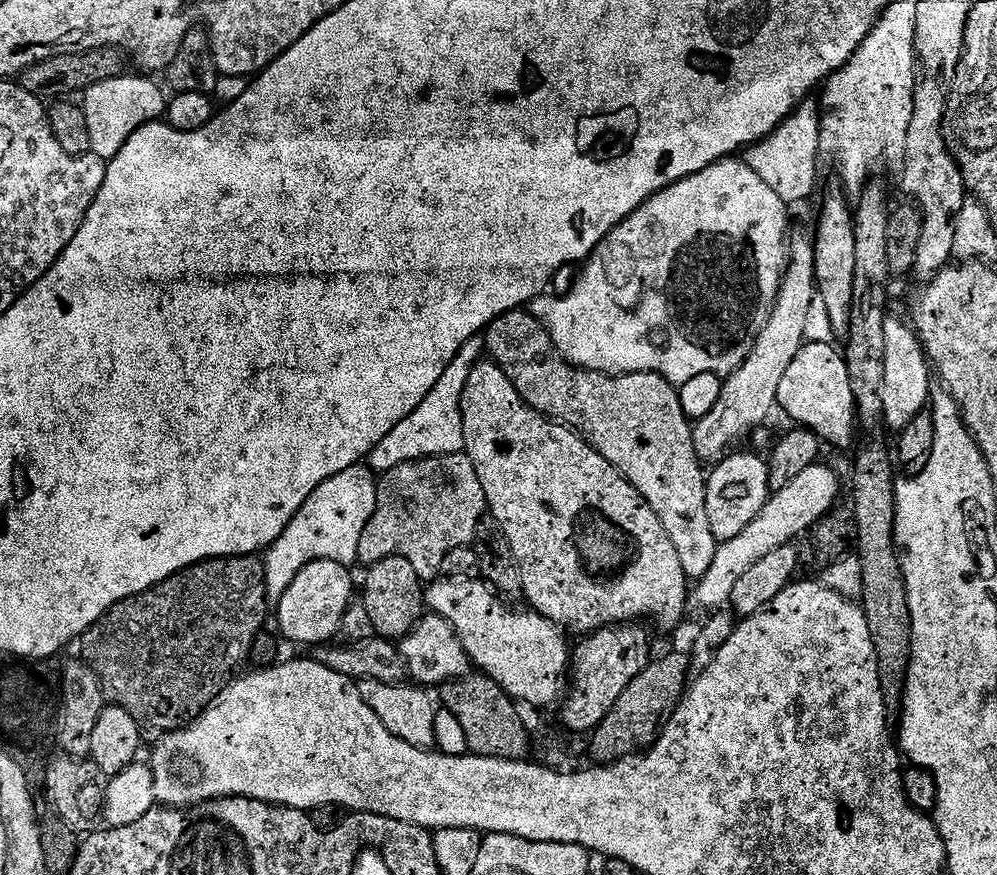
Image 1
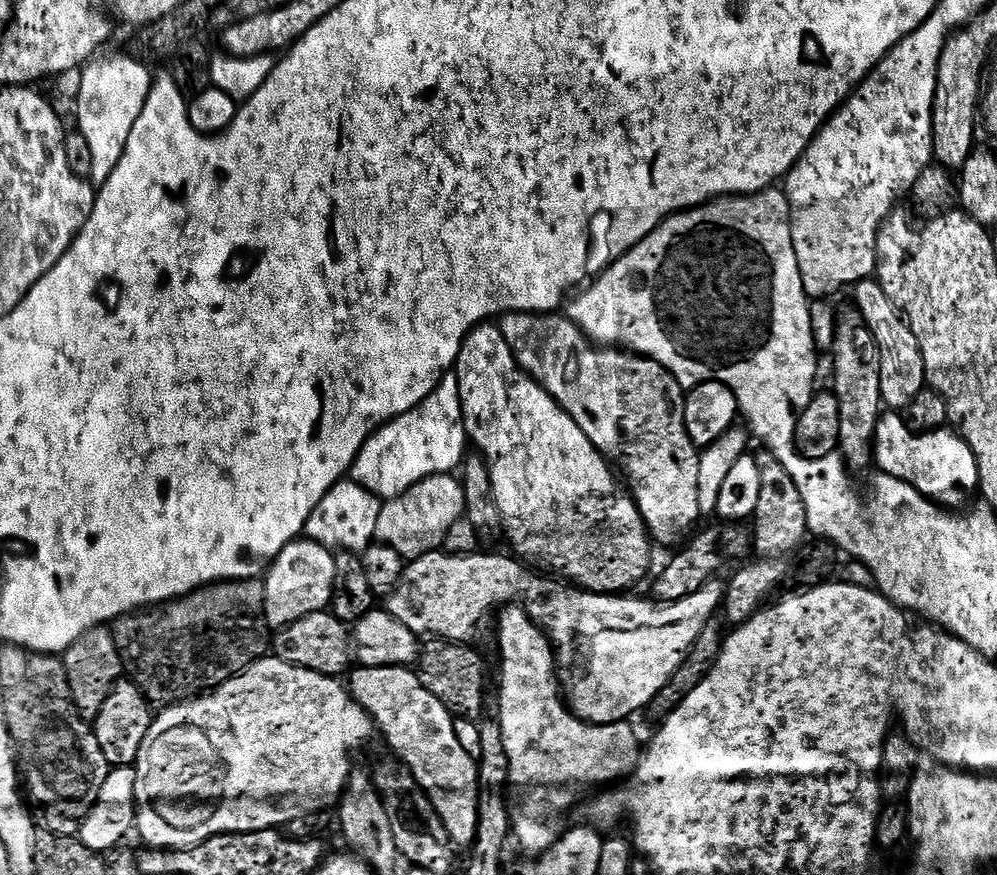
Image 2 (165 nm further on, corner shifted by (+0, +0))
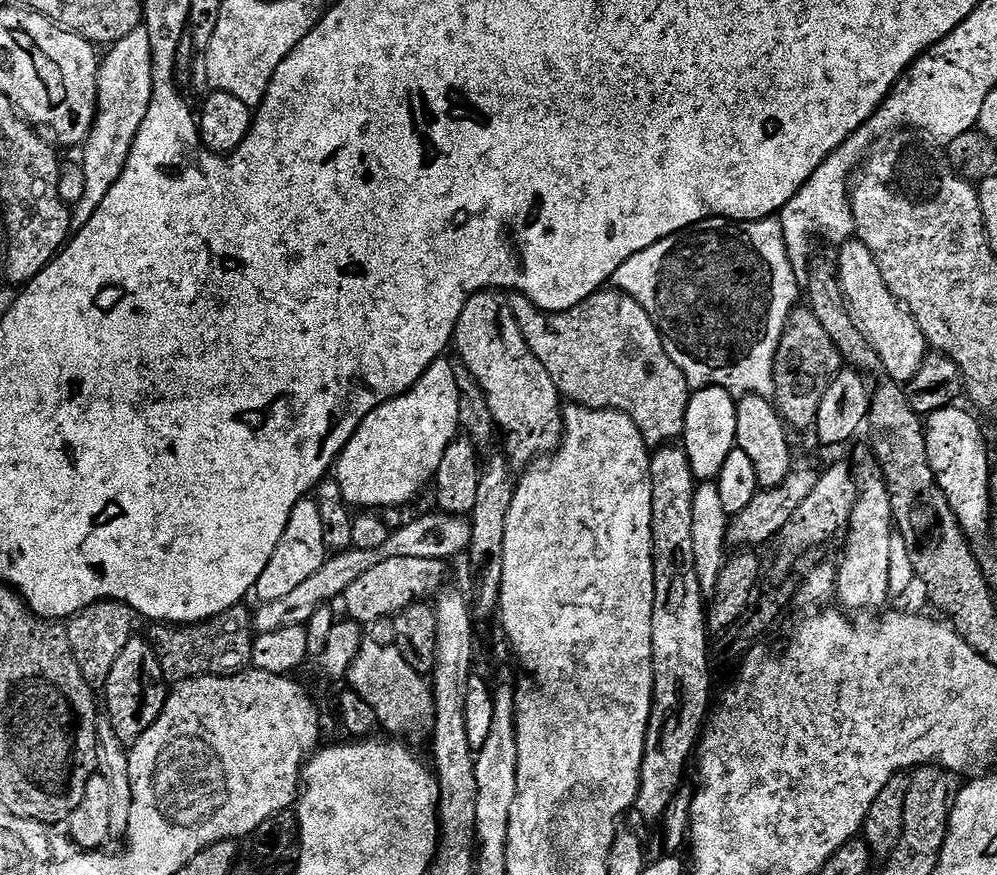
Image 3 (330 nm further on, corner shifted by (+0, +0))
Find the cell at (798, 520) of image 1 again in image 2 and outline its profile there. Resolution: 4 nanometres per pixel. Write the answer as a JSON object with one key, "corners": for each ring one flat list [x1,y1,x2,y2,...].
{"corners":[[437,550,420,556,417,560,411,561,405,567,402,578,396,581,396,588,386,597,386,611,394,618,398,618,398,622,402,622,402,626,406,626,411,632,416,633,417,637,424,636,441,636,444,642,468,642,472,635,476,632,476,627,487,618,492,612,495,604,508,604,511,600,520,600,523,596,528,596,528,612,533,621,542,629,545,636,548,637,549,644,552,645,554,657,556,659,556,675,558,683,562,689,563,699,566,701,572,713,580,720,585,720,587,724,618,724,621,722,631,721,635,712,640,712,651,705,652,700,664,687,674,678,676,671,688,659,688,653,697,647,696,643,700,640,700,635,708,628,708,623,712,620,712,615,721,611,724,602,724,590,726,587,723,579,717,578,708,580,694,594,690,594,686,598,682,598,678,602,670,602,669,604,657,603,655,599,639,600,638,597,632,596,636,594,601,594,599,592,590,592,581,590,576,586,564,586,568,588,556,588,553,592,532,592,536,580,523,568,525,565,519,559,508,556,487,556,487,551,477,550,472,555,449,555,444,550]]}

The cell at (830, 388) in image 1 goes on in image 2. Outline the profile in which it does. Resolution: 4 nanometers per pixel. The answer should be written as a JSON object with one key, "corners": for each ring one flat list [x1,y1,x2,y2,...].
{"corners":[[892,414,888,420,888,428,884,427,877,427,874,437,874,464,879,471,914,486,914,490,918,490,929,500,948,510,959,509,959,504,967,505,973,499,972,491,975,493,980,486,980,470,976,455,970,450,970,446,959,431,945,426,934,428,930,432,913,432,905,426,904,417,900,414]]}

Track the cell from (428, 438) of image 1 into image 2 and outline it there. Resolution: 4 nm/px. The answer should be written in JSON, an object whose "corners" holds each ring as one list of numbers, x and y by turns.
{"corners":[[449,374,414,410,396,416,376,431,356,455,350,476,357,484,387,502,406,494,413,484,431,476,447,476,461,467,466,455,464,403,460,401,461,377]]}

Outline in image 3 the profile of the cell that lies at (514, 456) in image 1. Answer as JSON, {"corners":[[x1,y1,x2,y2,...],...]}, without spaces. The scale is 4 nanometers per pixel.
{"corners":[[489,290,486,292,479,292,474,294,467,302,462,310,462,318,458,318,456,323,456,335,454,337,454,352,458,357,459,363,466,366,466,370,470,370,470,374,478,382,478,386,482,386,482,390,486,394,486,402,490,402,490,414,494,414,494,422,497,429,502,433,504,432,504,448,503,451,508,457,508,463,512,465,513,469,524,470,533,460,540,459,545,454,551,454,556,451,560,446,560,441,564,438,564,413,562,411,562,397,560,392,554,386,554,378,550,378,546,366,542,366,542,362,538,362,538,358,530,350,530,346,526,342,526,338,522,334,522,330,518,326,518,322,514,318,514,310,510,310,510,302,508,296,500,290]]}

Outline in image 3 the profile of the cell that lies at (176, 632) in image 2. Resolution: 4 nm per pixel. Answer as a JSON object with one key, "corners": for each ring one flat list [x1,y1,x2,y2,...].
{"corners":[[237,606,209,620,196,624,165,624,156,622,146,632,147,639,160,658,164,679,168,682,183,682,199,676,227,676,245,667,252,658,254,639,254,616,244,606]]}

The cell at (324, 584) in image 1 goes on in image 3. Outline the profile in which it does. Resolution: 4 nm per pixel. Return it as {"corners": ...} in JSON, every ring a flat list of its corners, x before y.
{"corners":[[305,498,294,506,290,514,290,522,286,522,286,530,282,534,282,542,278,542,278,550,274,550,270,562,266,562,266,570,258,578,254,589,257,601,274,602,290,594,301,582,306,582,310,574,314,574,326,559,326,549,322,538,322,522,318,515,315,499]]}

